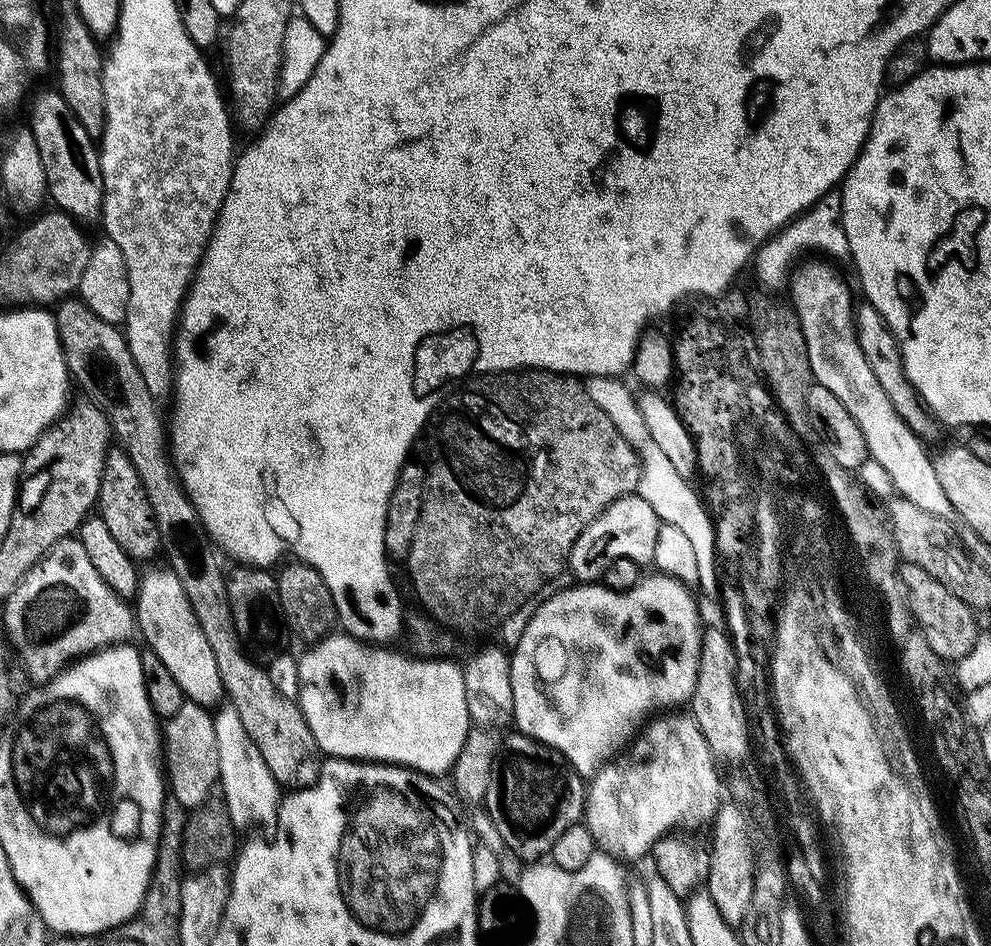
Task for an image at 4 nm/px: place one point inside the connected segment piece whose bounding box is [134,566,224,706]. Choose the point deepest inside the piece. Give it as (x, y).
(162, 613)

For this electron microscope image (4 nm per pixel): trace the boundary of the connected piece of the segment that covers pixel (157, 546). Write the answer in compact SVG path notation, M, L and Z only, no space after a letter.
M113 446L106 454L100 483L98 515L106 522L106 526L112 528L114 538L118 538L122 550L126 550L131 560L143 562L143 560L150 559L156 551L161 551L160 528L156 525L148 495L142 486L142 478L138 470L134 470L134 462L130 462L123 447Z

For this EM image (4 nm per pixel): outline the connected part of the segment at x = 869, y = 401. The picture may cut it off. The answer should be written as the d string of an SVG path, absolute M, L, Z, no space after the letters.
M820 258L809 259L801 263L790 277L790 307L806 338L806 354L810 358L813 381L826 386L826 390L830 390L830 394L834 394L834 398L838 398L838 402L850 410L850 418L858 422L862 438L866 438L869 457L886 470L899 495L914 502L914 506L926 510L931 516L951 517L950 498L946 498L946 490L942 490L942 482L938 482L938 474L934 474L932 456L924 449L927 448L925 441L916 436L914 430L902 422L898 410L890 406L890 398L886 398L874 371L866 362L864 348L856 337L854 301L847 282L823 262L828 263Z

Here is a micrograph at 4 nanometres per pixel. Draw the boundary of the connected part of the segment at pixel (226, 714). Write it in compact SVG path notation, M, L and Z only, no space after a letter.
M230 706L221 707L214 716L214 734L218 746L218 768L220 778L219 791L230 810L230 818L237 829L243 830L251 826L257 819L271 825L275 821L278 801L282 796L281 785L272 777L272 771L266 766L262 754L258 754L258 746L246 734L246 726L242 726L242 718L238 718L238 710Z

